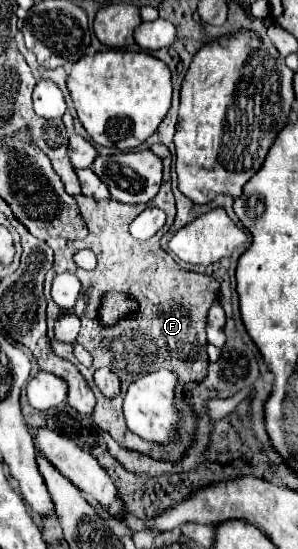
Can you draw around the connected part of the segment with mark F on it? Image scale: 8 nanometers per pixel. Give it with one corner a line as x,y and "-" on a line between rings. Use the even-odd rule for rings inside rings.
153,145
151,151
161,157
163,161
163,185
161,191
147,203
147,205
125,205
115,199
89,199
85,195
77,195
77,205
81,209
81,215
87,223
89,235
83,241
63,241
63,239
53,239
55,241
55,261
51,271
47,273
45,279
45,297
49,297
49,283
57,273
69,271
77,275
83,281
85,291
89,289
89,301
79,301
77,307
73,307
73,313
81,319
81,331
77,335
77,343
87,347
95,359
93,367
83,367
75,355
73,355
73,345
63,343
55,339
53,335
53,325
55,319
61,315
59,307
49,303
47,307
47,325
49,325
49,339
51,347
57,355
65,357
67,361
73,361
77,369
83,373
87,383
93,385
93,373
99,367
109,367
121,379
137,379
137,375
147,375
157,369
169,369
169,371
183,371
187,375
187,383
203,383
207,377
207,335
205,335
205,321
211,305
219,299
219,283
201,273
185,271
175,263
175,259
161,249
159,235
149,239
149,241
135,241
129,235
129,225
131,221
145,209
145,207
159,207
167,211
167,221
175,221
175,199
171,191
171,153
165,145
-
77,249
91,249
97,255
97,267
93,271
83,271
81,267
75,265
73,255
-
109,291
125,291
135,301
139,303
139,311
135,317
127,319
123,325
115,327
105,327
97,319
95,311
101,303
101,297

